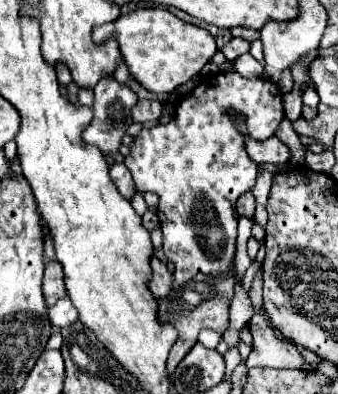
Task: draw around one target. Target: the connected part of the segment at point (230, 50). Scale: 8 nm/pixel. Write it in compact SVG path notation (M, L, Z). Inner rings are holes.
M233 37L221 51L223 51L223 55L229 59L229 61L235 61L237 57L241 57L243 53L247 53L249 51L249 41L245 41L245 39L239 39L239 37Z

